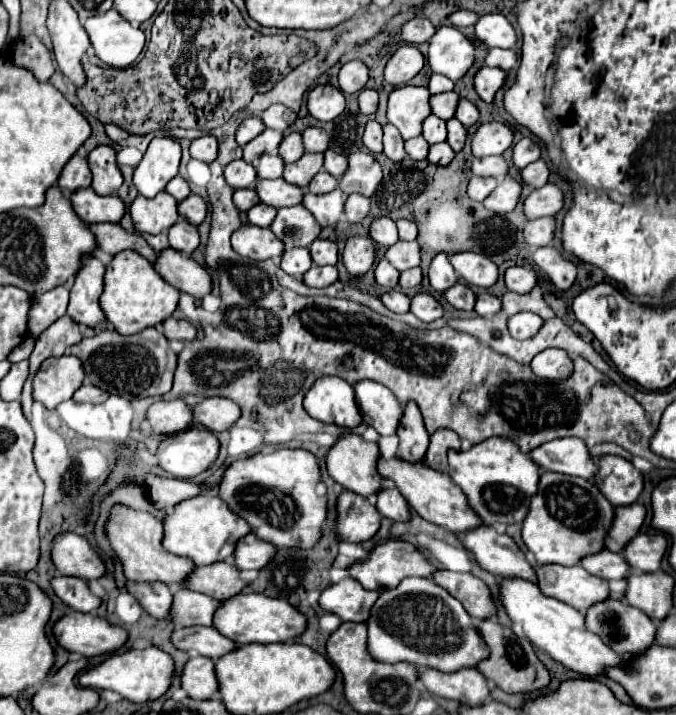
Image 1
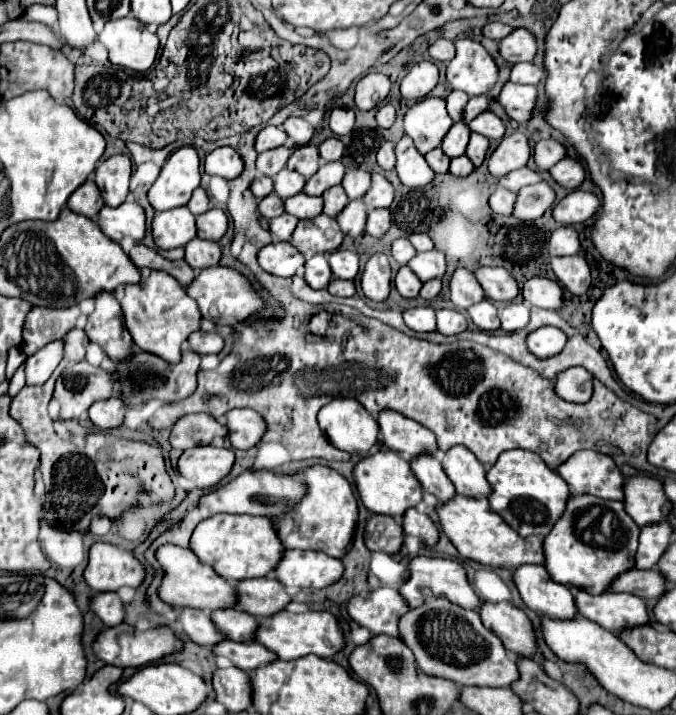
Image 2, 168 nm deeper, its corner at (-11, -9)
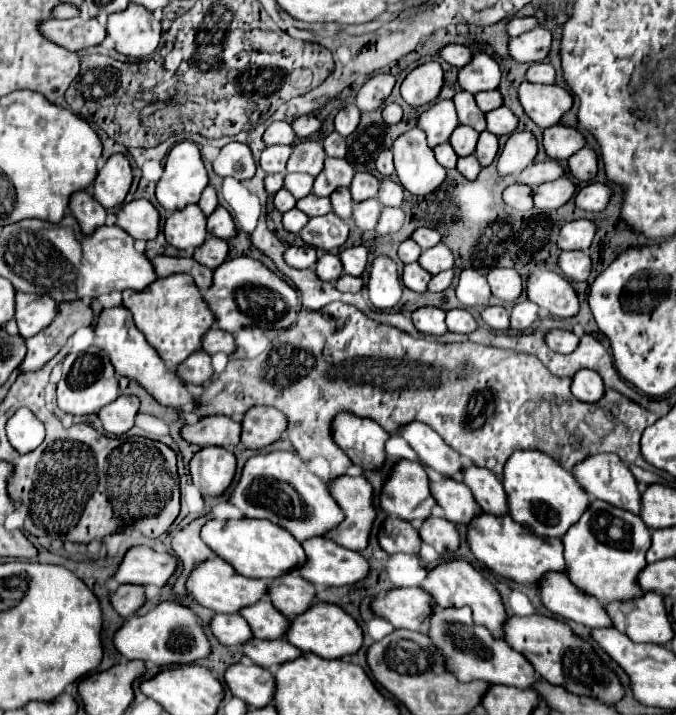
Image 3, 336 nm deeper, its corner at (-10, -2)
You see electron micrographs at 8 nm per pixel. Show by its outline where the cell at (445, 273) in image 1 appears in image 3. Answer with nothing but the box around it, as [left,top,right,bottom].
[456,270,490,308]

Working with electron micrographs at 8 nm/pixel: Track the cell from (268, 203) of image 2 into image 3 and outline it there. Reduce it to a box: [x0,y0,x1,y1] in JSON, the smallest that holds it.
[274,188,296,212]

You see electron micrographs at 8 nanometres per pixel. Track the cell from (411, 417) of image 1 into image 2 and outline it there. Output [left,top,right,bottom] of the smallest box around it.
[411,457,455,505]

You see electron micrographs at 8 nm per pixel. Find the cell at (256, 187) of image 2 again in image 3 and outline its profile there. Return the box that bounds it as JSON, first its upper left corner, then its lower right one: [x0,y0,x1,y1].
[264,174,284,194]

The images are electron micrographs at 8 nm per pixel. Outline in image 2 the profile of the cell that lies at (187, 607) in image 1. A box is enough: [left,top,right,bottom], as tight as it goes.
[211,609,257,641]

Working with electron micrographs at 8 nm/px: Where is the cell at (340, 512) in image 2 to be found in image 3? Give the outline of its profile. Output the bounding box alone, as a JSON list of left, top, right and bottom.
[324,474,376,550]

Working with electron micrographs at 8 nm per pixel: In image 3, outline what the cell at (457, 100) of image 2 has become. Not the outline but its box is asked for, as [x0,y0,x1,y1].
[452,90,486,132]

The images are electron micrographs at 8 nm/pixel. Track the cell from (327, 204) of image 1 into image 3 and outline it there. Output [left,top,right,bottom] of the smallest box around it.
[352,198,382,230]

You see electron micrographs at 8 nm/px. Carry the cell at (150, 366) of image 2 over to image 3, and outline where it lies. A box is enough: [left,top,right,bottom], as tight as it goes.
[176,350,212,384]

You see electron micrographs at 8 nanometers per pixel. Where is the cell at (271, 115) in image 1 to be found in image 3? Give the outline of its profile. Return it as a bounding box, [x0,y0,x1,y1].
[292,114,320,138]

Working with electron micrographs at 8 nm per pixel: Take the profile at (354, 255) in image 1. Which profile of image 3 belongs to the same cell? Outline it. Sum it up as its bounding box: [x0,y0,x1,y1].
[368,256,402,310]

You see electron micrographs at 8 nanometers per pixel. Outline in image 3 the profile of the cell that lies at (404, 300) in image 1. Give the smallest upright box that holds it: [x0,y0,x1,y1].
[412,306,448,336]

